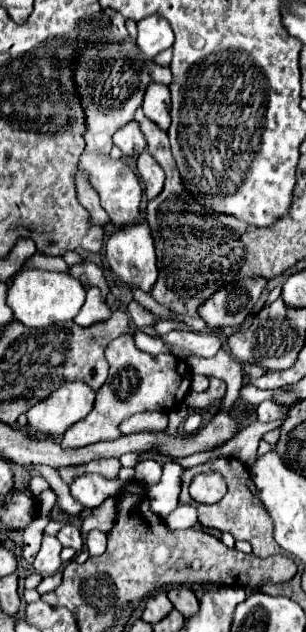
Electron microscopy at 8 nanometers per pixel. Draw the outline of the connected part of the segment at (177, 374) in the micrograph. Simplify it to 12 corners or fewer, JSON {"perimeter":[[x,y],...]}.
{"perimeter":[[132,334],[106,348],[108,380],[92,412],[60,442],[82,448],[120,438],[122,420],[172,410],[190,370],[172,354],[136,348]]}

